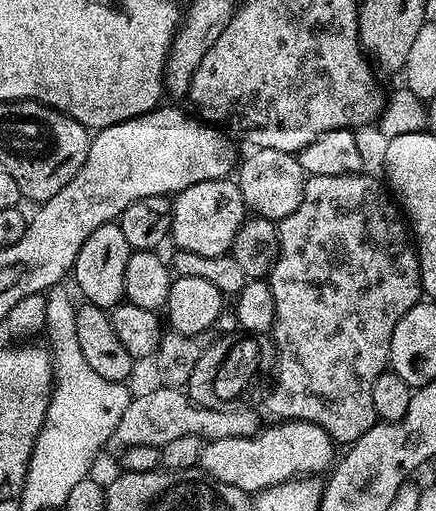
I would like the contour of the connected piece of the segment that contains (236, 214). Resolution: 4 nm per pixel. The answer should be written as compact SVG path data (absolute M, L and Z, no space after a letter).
M223 179L221 181L205 181L188 186L182 193L173 198L172 227L169 240L174 241L175 250L196 251L196 255L224 255L229 253L232 243L236 239L236 231L240 231L243 221L248 216L244 203L244 195L240 195L237 180Z

